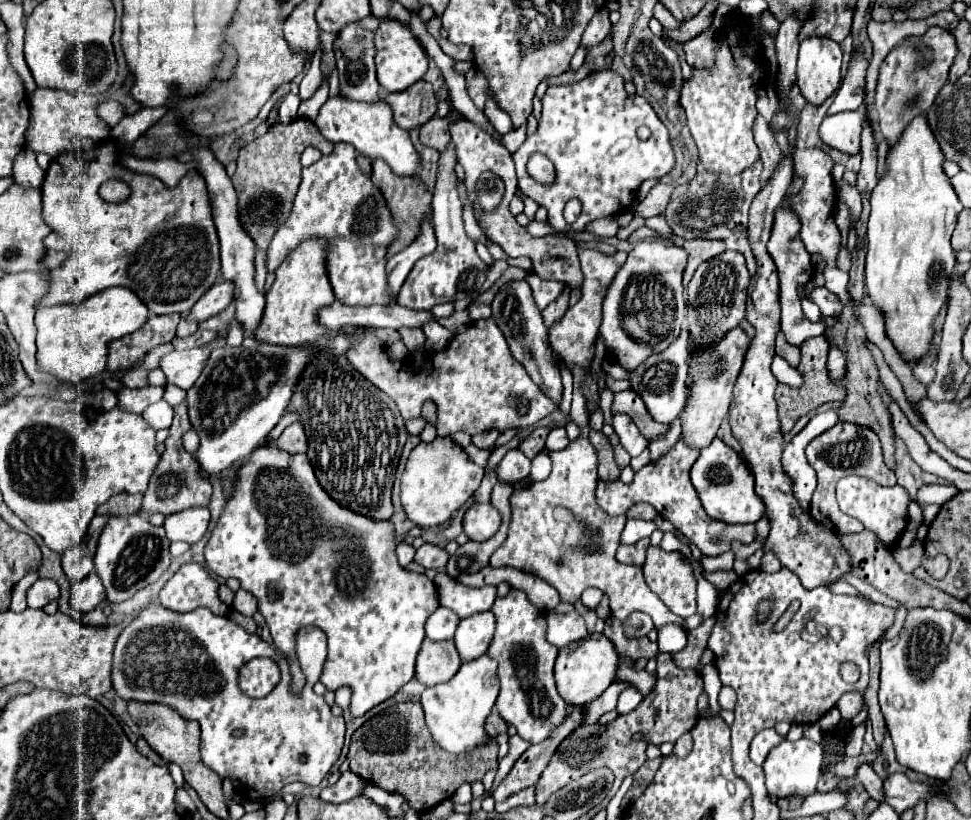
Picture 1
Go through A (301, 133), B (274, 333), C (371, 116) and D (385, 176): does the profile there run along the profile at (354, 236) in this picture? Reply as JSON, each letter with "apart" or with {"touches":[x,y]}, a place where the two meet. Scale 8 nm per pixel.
{"A":{"touches":[291,210]},"B":{"touches":[326,260]},"C":{"touches":[349,143]},"D":{"touches":[389,213]}}

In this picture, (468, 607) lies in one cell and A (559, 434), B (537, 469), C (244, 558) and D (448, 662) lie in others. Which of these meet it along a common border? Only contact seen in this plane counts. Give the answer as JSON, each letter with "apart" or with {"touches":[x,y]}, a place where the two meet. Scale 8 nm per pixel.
{"A":"apart","B":"apart","C":{"touches":[436,592]},"D":"apart"}

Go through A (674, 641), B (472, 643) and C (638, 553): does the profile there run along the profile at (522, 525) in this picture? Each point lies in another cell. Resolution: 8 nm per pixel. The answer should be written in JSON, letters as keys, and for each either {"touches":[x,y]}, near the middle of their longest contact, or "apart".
{"A":{"touches":[673,625]},"B":"apart","C":{"touches":[623,562]}}

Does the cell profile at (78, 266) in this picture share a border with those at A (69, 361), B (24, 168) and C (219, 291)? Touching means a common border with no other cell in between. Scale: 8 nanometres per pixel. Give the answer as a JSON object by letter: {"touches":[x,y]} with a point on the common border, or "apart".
{"A":{"touches":[99,292]},"B":{"touches":[43,178]},"C":{"touches":[199,298]}}

